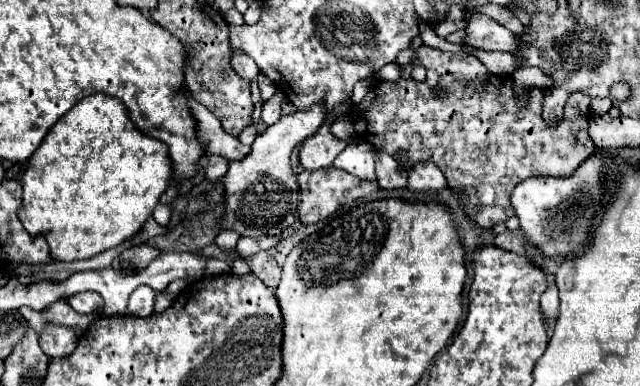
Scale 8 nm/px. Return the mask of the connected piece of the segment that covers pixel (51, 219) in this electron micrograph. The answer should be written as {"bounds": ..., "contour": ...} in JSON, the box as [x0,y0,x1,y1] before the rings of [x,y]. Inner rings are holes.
{"bounds":[19,93,175,259],"contour":[[[101,93],[89,95],[53,125],[53,131],[45,135],[45,143],[41,143],[33,153],[33,159],[29,159],[21,179],[23,209],[19,219],[29,233],[45,235],[53,259],[89,259],[105,249],[117,247],[143,227],[157,207],[161,193],[169,187],[173,173],[175,169],[167,145],[133,125],[125,103]]]}

